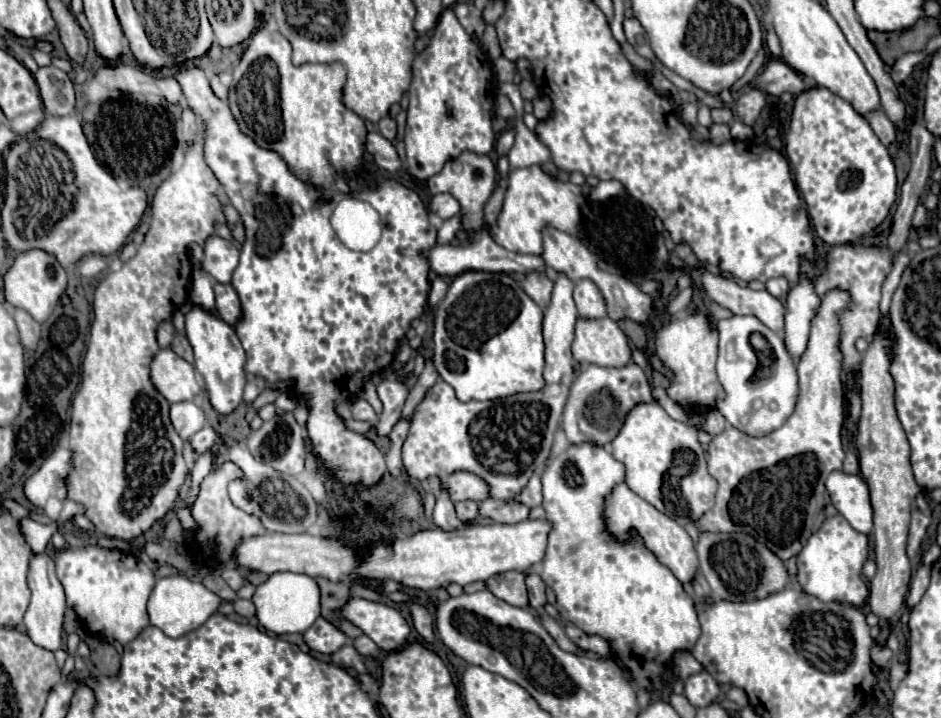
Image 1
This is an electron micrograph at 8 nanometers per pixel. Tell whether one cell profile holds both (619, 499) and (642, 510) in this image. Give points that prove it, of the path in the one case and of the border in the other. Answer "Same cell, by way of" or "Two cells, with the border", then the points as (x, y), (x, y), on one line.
Same cell, by way of (642, 506)

